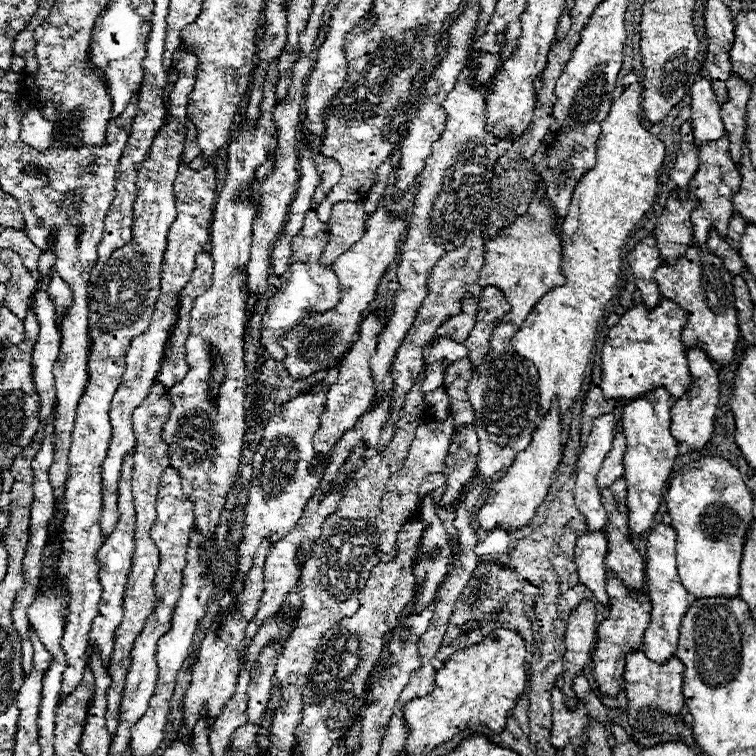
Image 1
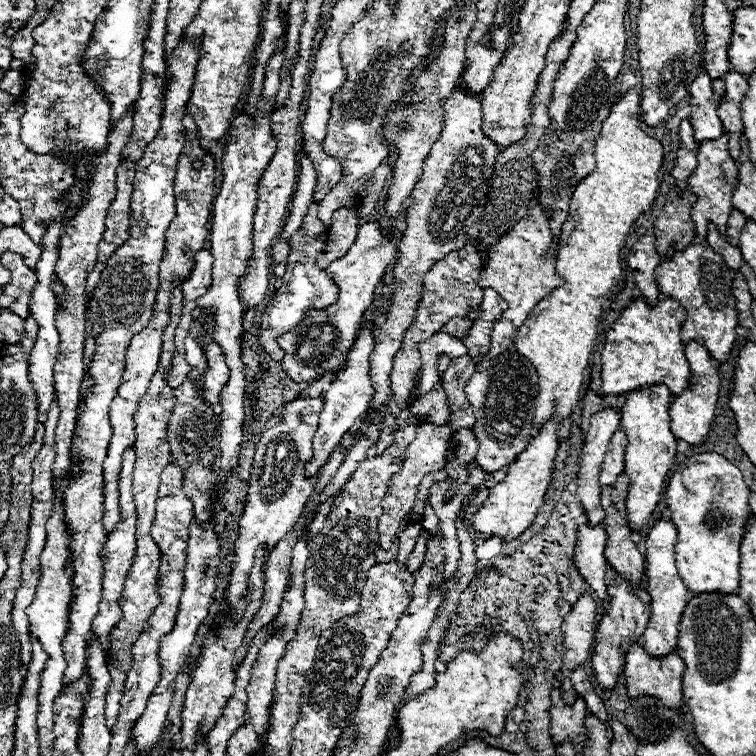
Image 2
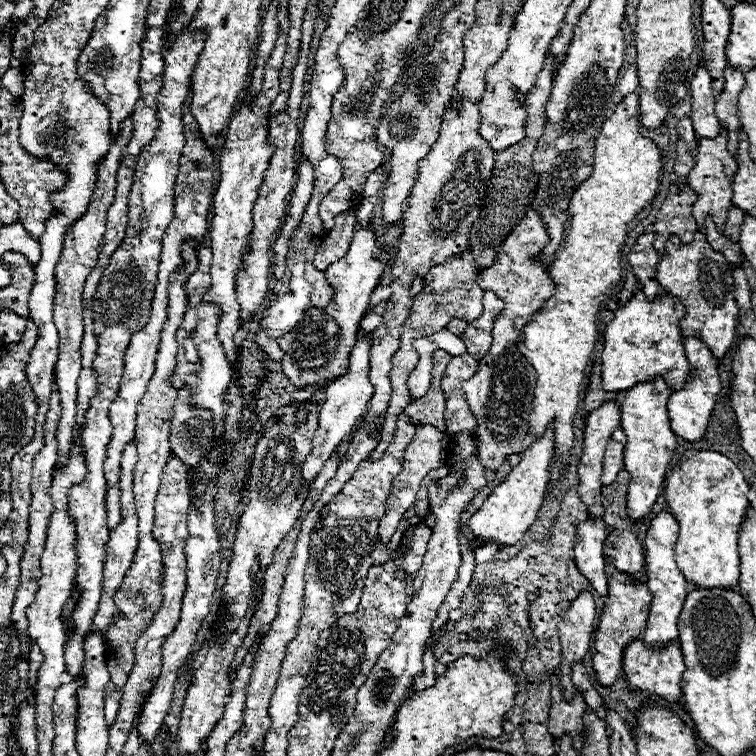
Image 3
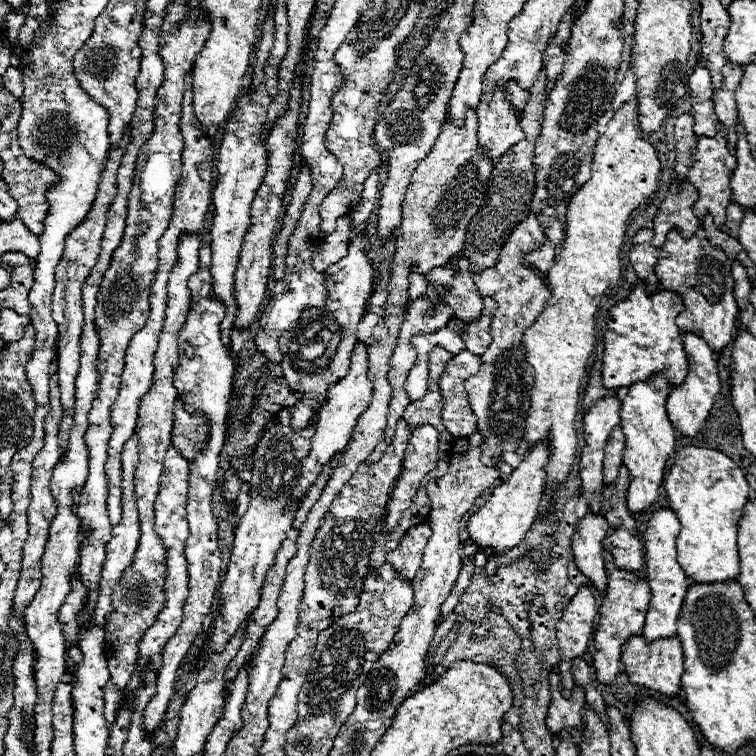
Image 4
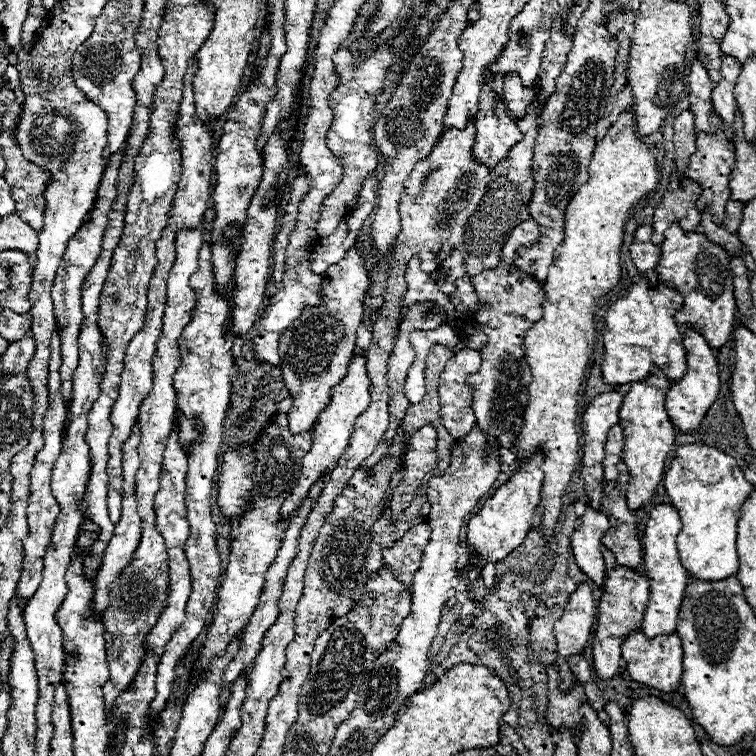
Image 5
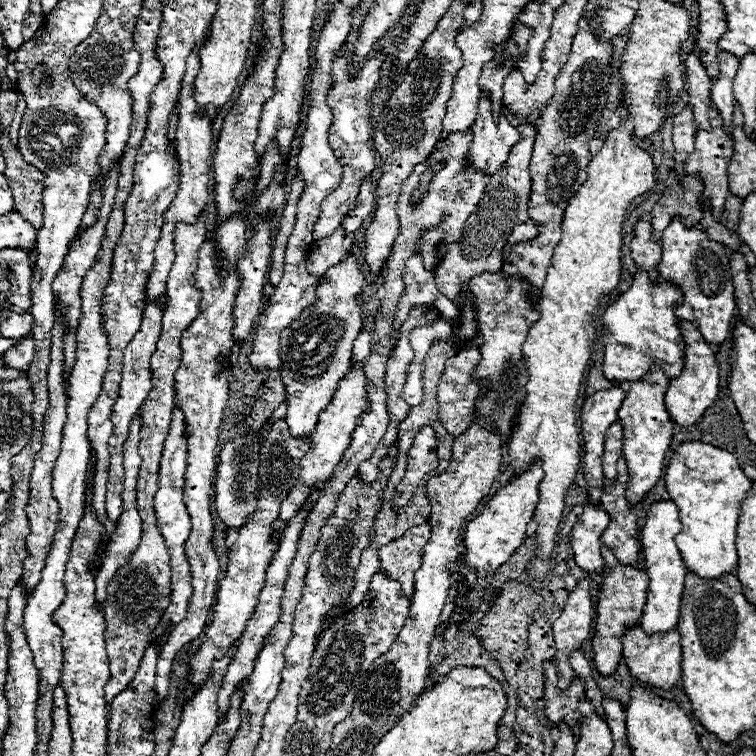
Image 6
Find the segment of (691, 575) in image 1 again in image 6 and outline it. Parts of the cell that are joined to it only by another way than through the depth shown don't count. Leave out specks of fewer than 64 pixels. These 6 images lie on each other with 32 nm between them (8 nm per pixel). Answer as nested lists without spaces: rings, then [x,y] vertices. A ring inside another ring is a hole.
[[[686,442],[680,444],[666,468],[664,484],[680,510],[682,532],[678,534],[678,550],[686,568],[702,578],[722,578],[732,574],[738,566],[736,554],[736,526],[742,500],[752,488],[738,460],[710,444]]]

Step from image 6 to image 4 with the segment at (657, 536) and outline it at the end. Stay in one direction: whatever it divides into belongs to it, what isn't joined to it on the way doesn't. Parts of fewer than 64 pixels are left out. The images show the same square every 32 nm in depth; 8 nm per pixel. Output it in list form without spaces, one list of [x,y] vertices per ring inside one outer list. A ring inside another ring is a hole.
[[[660,508],[658,512],[654,512],[648,522],[648,530],[644,532],[644,570],[646,570],[646,580],[648,580],[648,586],[652,592],[648,616],[646,616],[644,630],[642,630],[642,636],[646,640],[678,636],[676,622],[678,622],[678,614],[682,610],[682,602],[684,602],[684,596],[688,590],[688,578],[676,560],[678,532],[680,532],[680,522],[670,508]]]

